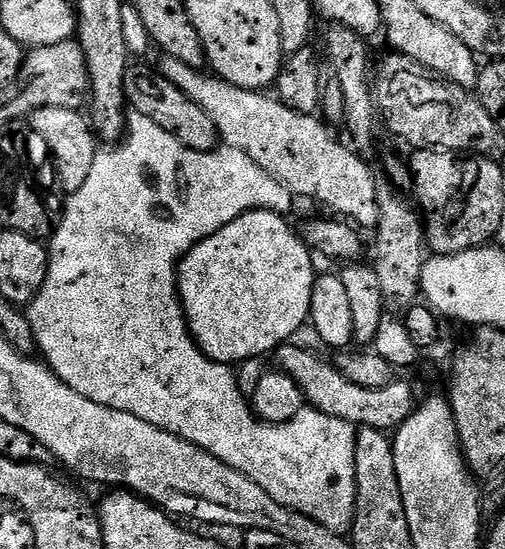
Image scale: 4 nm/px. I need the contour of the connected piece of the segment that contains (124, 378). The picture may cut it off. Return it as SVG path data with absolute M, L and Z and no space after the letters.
M131 112L127 118L127 131L123 139L114 146L103 146L98 149L93 158L93 170L89 170L89 178L81 186L81 190L70 193L66 197L67 205L63 208L63 221L58 221L53 235L49 240L49 259L47 261L47 277L41 286L41 290L31 301L26 309L27 321L31 323L31 329L35 335L36 349L41 353L42 359L48 368L63 380L70 388L77 390L85 398L97 402L106 408L121 410L125 414L131 414L149 422L153 426L163 428L169 434L179 436L182 440L188 440L196 444L201 450L211 452L218 460L226 460L231 468L238 468L240 472L249 477L261 490L265 490L279 504L284 504L294 512L300 512L303 516L309 516L321 526L325 526L330 532L342 533L350 529L351 519L355 516L355 434L356 425L349 422L341 422L340 419L329 418L314 410L304 410L284 424L264 424L258 419L249 403L248 397L243 396L239 389L239 380L234 376L232 365L219 364L210 360L200 348L195 345L191 331L187 329L187 320L183 316L183 303L179 300L179 262L193 246L197 246L205 238L217 234L229 222L233 222L243 212L257 210L273 212L277 215L288 215L288 211L295 203L295 197L287 187L281 186L272 176L265 174L261 166L257 166L247 154L241 154L241 150L226 146L216 147L213 152L198 152L187 148L173 134L161 130L157 122L145 118L145 114Z

